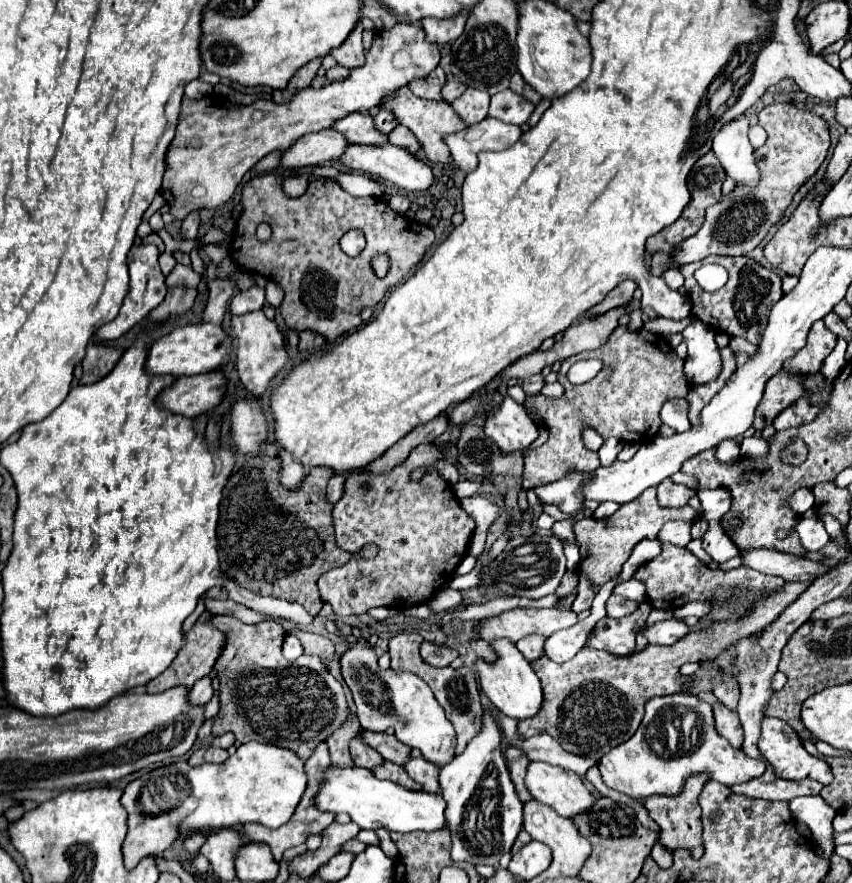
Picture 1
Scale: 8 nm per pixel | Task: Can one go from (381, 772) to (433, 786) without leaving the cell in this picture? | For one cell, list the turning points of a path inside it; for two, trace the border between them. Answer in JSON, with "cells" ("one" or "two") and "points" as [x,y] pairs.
{"cells":"two","points":[[403,766],[403,769],[405,769],[407,775],[410,775],[411,779],[414,779],[417,783],[420,783],[420,786],[423,786],[423,790]]}

